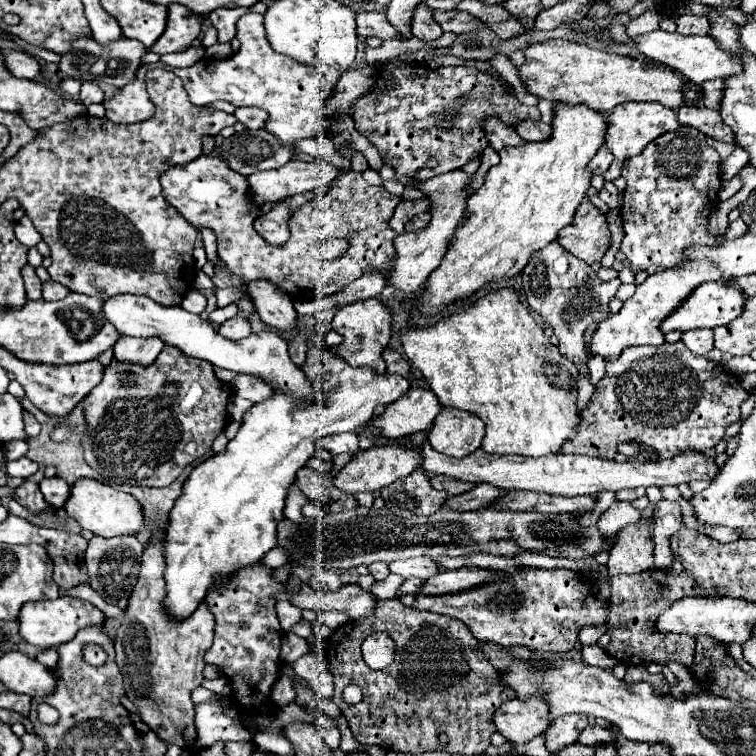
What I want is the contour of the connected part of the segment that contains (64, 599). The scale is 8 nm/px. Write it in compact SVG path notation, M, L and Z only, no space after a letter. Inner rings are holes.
M59 596L57 600L41 600L41 602L27 602L19 612L19 634L33 646L39 648L55 648L63 642L73 640L77 630L93 624L105 622L105 616L93 604L73 598L73 596Z

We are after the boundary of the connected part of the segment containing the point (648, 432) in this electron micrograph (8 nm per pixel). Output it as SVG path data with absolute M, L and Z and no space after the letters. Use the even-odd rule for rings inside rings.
M681 342L653 346L627 348L621 358L607 364L605 378L597 384L597 390L589 406L580 413L581 423L575 438L561 446L563 454L589 454L605 460L615 458L619 442L639 442L649 444L657 450L661 458L673 458L689 448L709 450L725 434L727 426L741 418L739 406L749 396L741 388L739 380L723 370L707 370L707 358L689 352Z

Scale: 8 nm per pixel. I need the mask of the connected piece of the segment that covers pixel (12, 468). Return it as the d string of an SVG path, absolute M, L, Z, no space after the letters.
M19 458L19 460L13 460L13 462L9 462L7 464L7 474L9 476L19 476L19 478L29 478L29 476L33 476L35 472L37 472L37 468L39 468L39 464L37 462L33 462L33 460L29 460L29 458Z

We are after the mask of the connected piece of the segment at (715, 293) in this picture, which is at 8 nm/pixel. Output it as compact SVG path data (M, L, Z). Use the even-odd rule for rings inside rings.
M705 282L701 286L695 288L693 294L689 294L681 306L677 306L663 322L661 322L661 332L667 334L671 330L679 330L679 332L687 332L687 330L695 330L695 328L715 328L715 326L723 326L729 324L733 318L739 316L743 308L743 296L741 292L723 286L721 282Z

